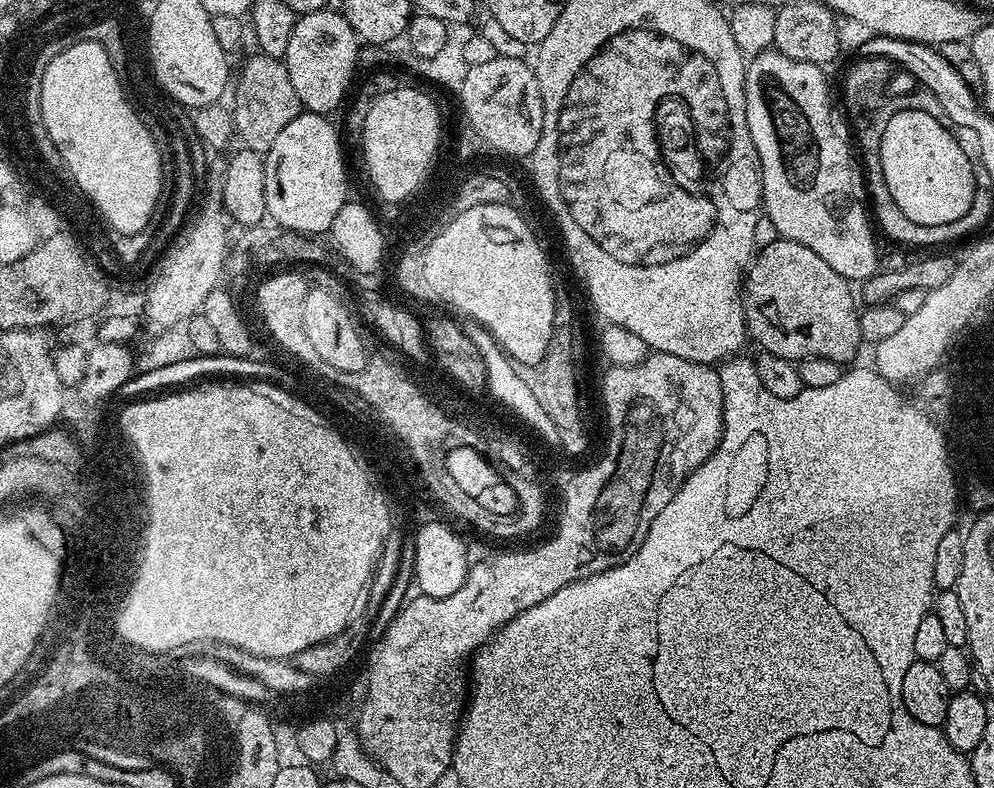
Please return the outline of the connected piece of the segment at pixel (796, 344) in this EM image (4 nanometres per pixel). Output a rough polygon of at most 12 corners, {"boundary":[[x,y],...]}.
{"boundary":[[778,238],[744,277],[746,332],[769,356],[844,366],[853,285]]}

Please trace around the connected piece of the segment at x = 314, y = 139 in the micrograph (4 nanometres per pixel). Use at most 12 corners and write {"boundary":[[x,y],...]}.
{"boundary":[[301,111],[264,156],[268,216],[327,233],[349,199],[340,136]]}

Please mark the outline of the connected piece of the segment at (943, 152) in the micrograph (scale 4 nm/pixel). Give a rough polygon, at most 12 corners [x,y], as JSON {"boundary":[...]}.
{"boundary":[[919,106],[886,122],[882,174],[922,226],[958,222],[973,157]]}

